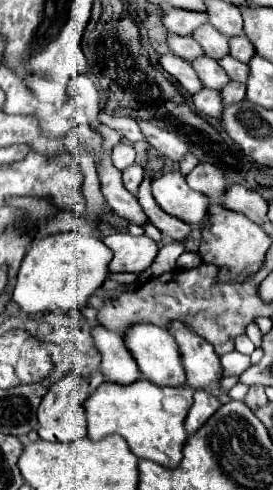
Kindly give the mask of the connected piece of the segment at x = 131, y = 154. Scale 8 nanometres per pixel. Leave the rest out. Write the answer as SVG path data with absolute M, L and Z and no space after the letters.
M117 143L113 147L113 165L117 169L123 171L125 167L133 165L133 161L135 161L135 149L129 143Z

